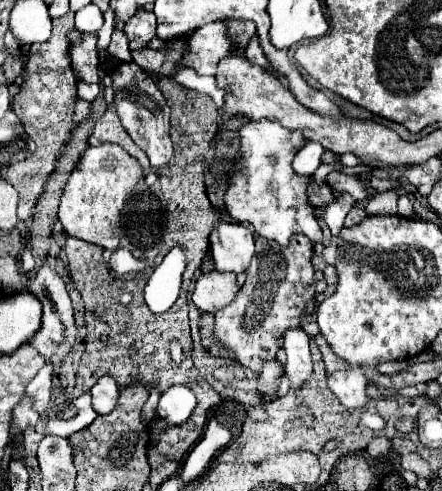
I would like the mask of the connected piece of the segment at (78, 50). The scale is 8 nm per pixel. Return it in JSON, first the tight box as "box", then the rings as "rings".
{"box":[70,34,98,84],"rings":[[[84,34],[82,42],[72,46],[70,50],[72,58],[72,72],[78,80],[86,84],[98,84],[98,52],[96,52],[96,36]]]}

